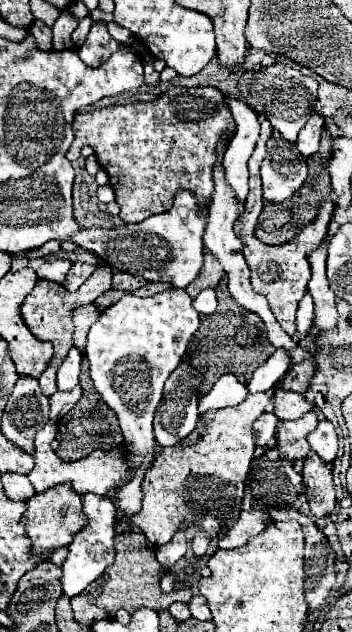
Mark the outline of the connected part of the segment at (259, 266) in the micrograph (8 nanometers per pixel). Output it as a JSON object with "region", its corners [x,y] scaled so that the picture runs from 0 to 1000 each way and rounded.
{"region":[[[741,184],[741,215],[736,215],[736,225],[724,231],[724,241],[707,253],[707,307],[702,307],[702,316],[696,316],[696,329],[685,335],[685,342],[668,348],[668,370],[690,380],[690,402],[696,402],[696,411],[713,424],[713,449],[719,449],[719,459],[730,465],[747,465],[759,475],[764,475],[764,484],[776,491],[776,497],[787,500],[787,509],[798,513],[798,519],[832,532],[838,528],[838,494],[844,494],[844,481],[849,475],[861,472],[861,465],[872,462],[872,446],[878,446],[878,437],[884,437],[884,427],[878,427],[878,415],[872,415],[872,402],[884,396],[895,396],[895,389],[906,389],[906,383],[918,383],[918,370],[929,370],[929,358],[935,358],[935,348],[940,348],[940,339],[946,339],[946,316],[940,313],[923,313],[912,323],[906,323],[906,332],[901,332],[901,342],[884,354],[872,354],[844,373],[832,373],[821,383],[798,386],[798,389],[764,389],[764,386],[747,386],[730,373],[724,373],[724,358],[730,358],[730,345],[741,339],[741,329],[747,329],[747,313],[741,313],[741,282],[736,282],[736,263],[741,263],[741,253],[753,247],[753,225],[764,222],[770,215],[770,196]]]}

